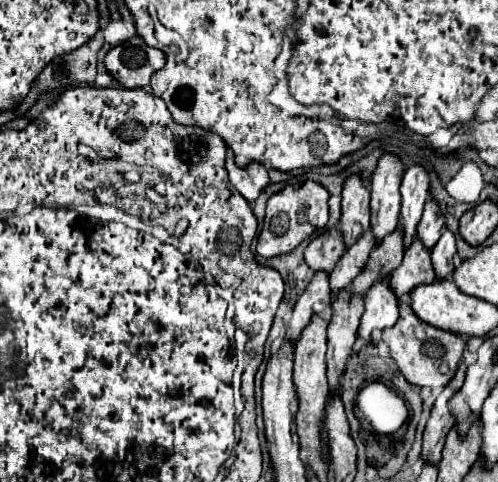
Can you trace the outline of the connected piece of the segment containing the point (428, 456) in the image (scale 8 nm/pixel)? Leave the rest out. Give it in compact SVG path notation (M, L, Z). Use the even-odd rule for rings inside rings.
M465 364L459 366L453 380L443 388L443 392L439 394L439 398L433 404L431 418L423 432L423 450L421 450L423 464L435 464L441 460L441 450L443 450L445 438L447 438L449 430L453 428L453 418L449 418L447 404L449 404L449 398L459 390L463 380L465 380Z

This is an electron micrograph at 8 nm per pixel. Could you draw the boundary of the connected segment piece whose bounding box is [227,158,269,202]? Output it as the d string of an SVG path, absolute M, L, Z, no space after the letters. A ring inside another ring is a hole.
M227 158L227 172L233 188L247 202L253 202L261 194L261 190L269 184L269 174L261 164L247 166L247 170L237 170L237 166L233 166L233 158Z

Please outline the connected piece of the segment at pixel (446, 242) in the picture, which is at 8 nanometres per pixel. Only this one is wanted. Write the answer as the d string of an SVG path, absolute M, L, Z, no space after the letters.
M445 230L441 240L437 242L437 246L431 250L431 262L433 262L437 280L447 278L455 270L453 258L455 258L455 234Z

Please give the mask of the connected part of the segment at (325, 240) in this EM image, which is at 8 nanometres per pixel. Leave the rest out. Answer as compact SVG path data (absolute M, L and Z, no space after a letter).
M337 228L319 234L305 250L305 262L311 268L311 272L331 274L341 256L343 256L343 242L341 232Z

